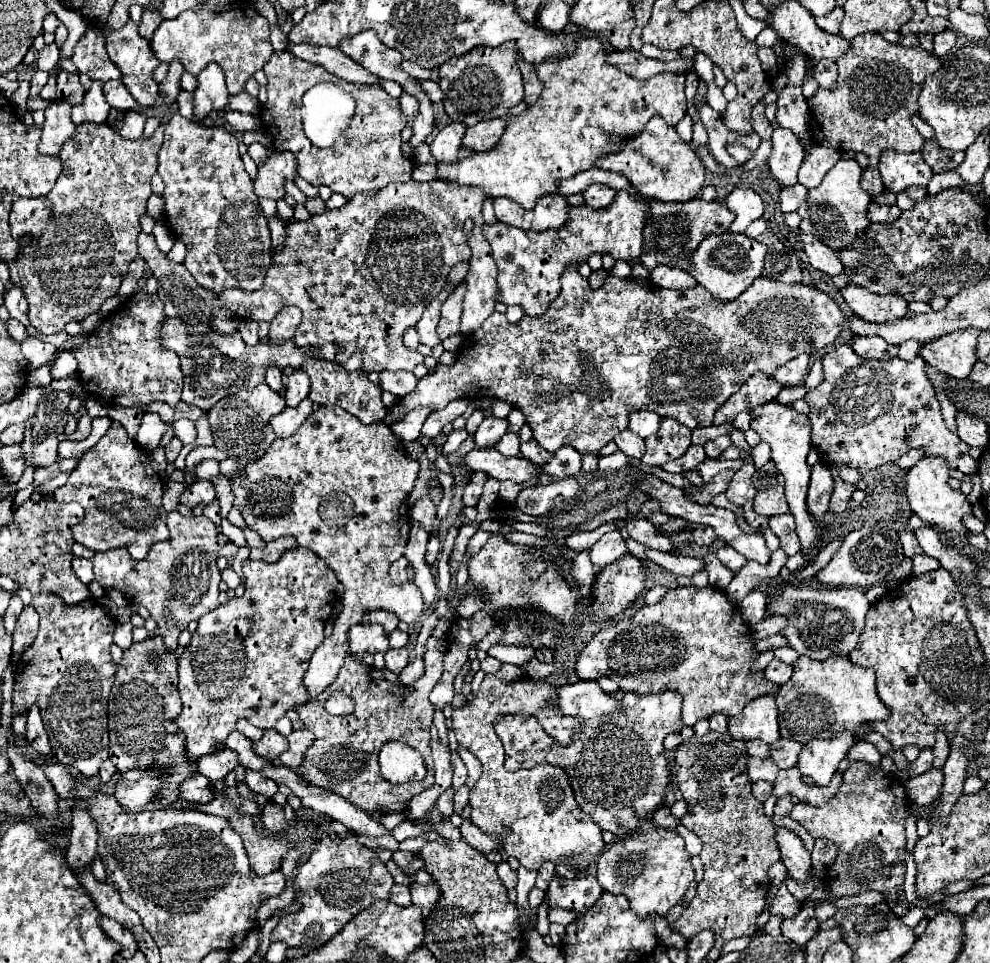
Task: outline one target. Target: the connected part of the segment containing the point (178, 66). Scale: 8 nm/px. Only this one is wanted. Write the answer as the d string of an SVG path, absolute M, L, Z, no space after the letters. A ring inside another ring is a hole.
M170 62L170 70L168 70L168 76L166 80L160 84L160 92L166 96L164 102L172 104L180 92L180 76L184 74L184 68L182 68L182 62Z

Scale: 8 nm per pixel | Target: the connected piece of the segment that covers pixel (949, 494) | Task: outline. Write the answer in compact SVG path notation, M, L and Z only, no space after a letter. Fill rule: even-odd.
M938 456L922 458L916 466L908 470L908 476L906 476L908 502L912 512L918 514L928 526L938 528L942 532L956 532L960 536L968 536L970 530L962 524L962 518L972 514L972 504L968 502L968 496L962 490L948 486L950 470L952 468L944 458L938 458Z

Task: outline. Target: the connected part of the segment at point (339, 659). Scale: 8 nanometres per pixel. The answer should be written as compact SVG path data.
M324 406L322 410L314 410L296 434L290 438L276 438L262 458L248 462L232 480L232 492L236 498L234 508L242 514L250 530L258 532L266 542L280 536L294 536L300 546L310 548L320 558L324 558L344 586L342 612L334 622L334 632L316 648L310 660L310 668L304 674L304 686L312 698L316 698L326 686L334 682L340 666L344 664L344 658L348 656L346 632L350 626L362 622L366 612L376 608L390 610L396 612L396 616L406 624L412 624L420 612L424 612L422 594L416 586L396 586L388 578L388 568L404 556L408 542L410 508L406 500L414 488L418 470L418 462L406 456L402 442L394 436L390 426L384 422L362 424L340 406Z

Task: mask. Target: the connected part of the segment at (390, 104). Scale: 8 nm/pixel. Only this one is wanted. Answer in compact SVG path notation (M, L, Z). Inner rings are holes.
M274 52L264 66L264 72L268 78L268 100L260 108L262 128L268 130L268 134L272 136L272 144L276 146L276 150L288 150L294 154L298 176L302 176L306 182L314 186L324 184L332 192L338 192L350 200L354 194L376 194L390 182L412 180L414 166L408 158L402 156L400 148L400 132L407 121L398 106L398 98L392 98L376 84L350 84L342 82L340 78L336 80L336 76L332 76L322 66L304 62L288 52ZM327 78L328 82L332 80L350 90L356 100L356 112L350 118L350 124L338 136L338 140L330 146L330 150L318 150L318 146L314 146L302 130L300 102L302 94L310 86L326 82Z

